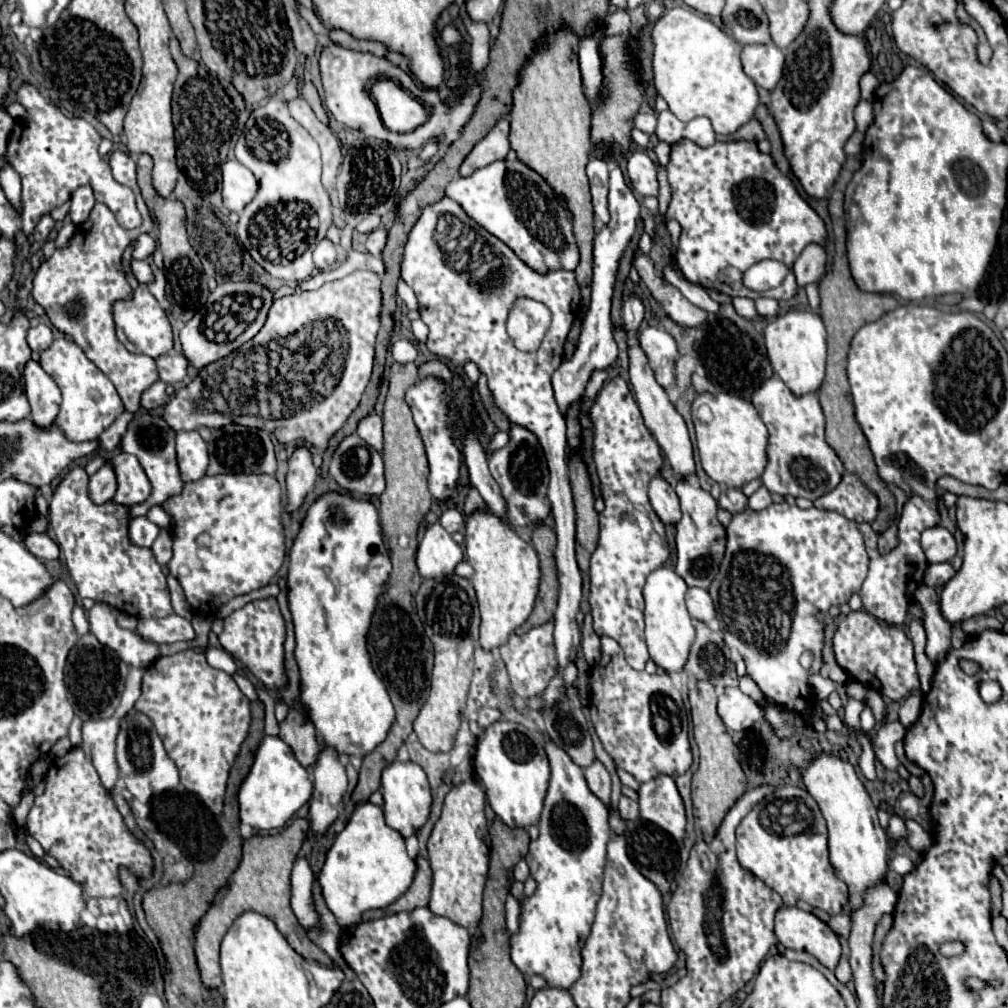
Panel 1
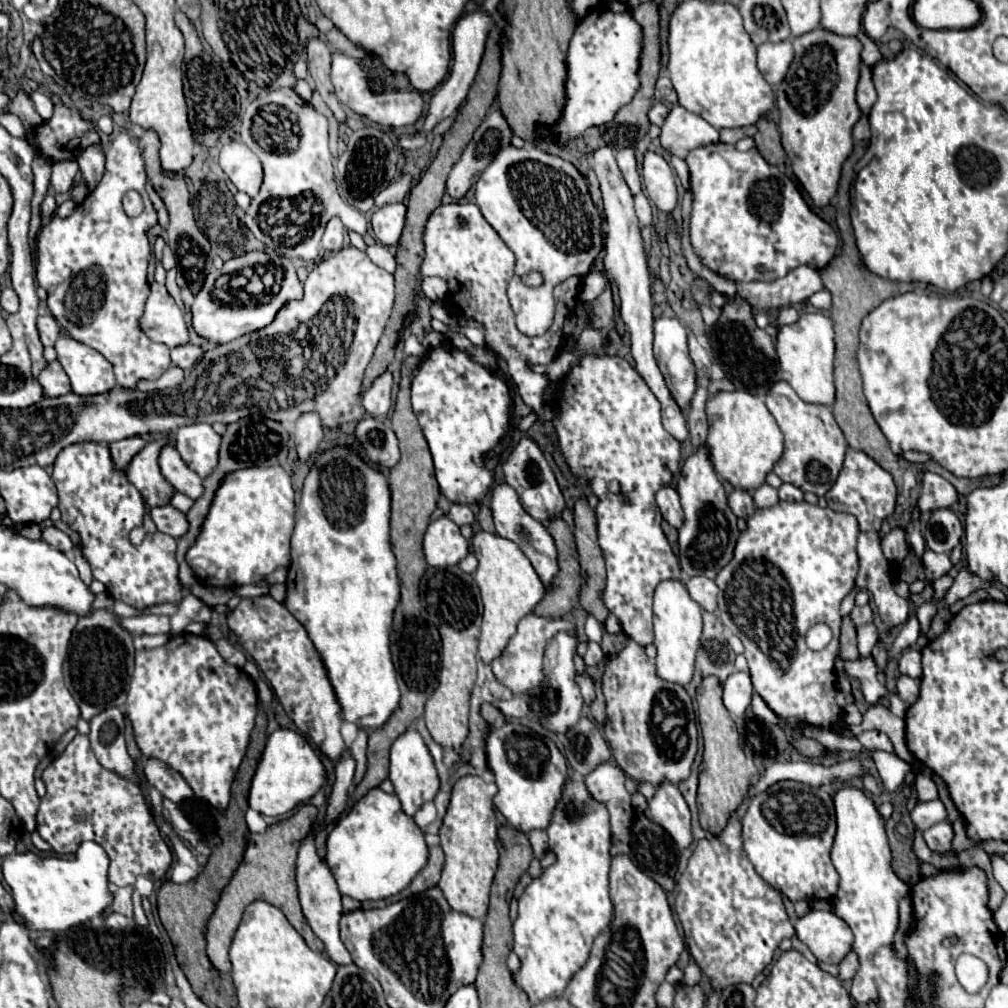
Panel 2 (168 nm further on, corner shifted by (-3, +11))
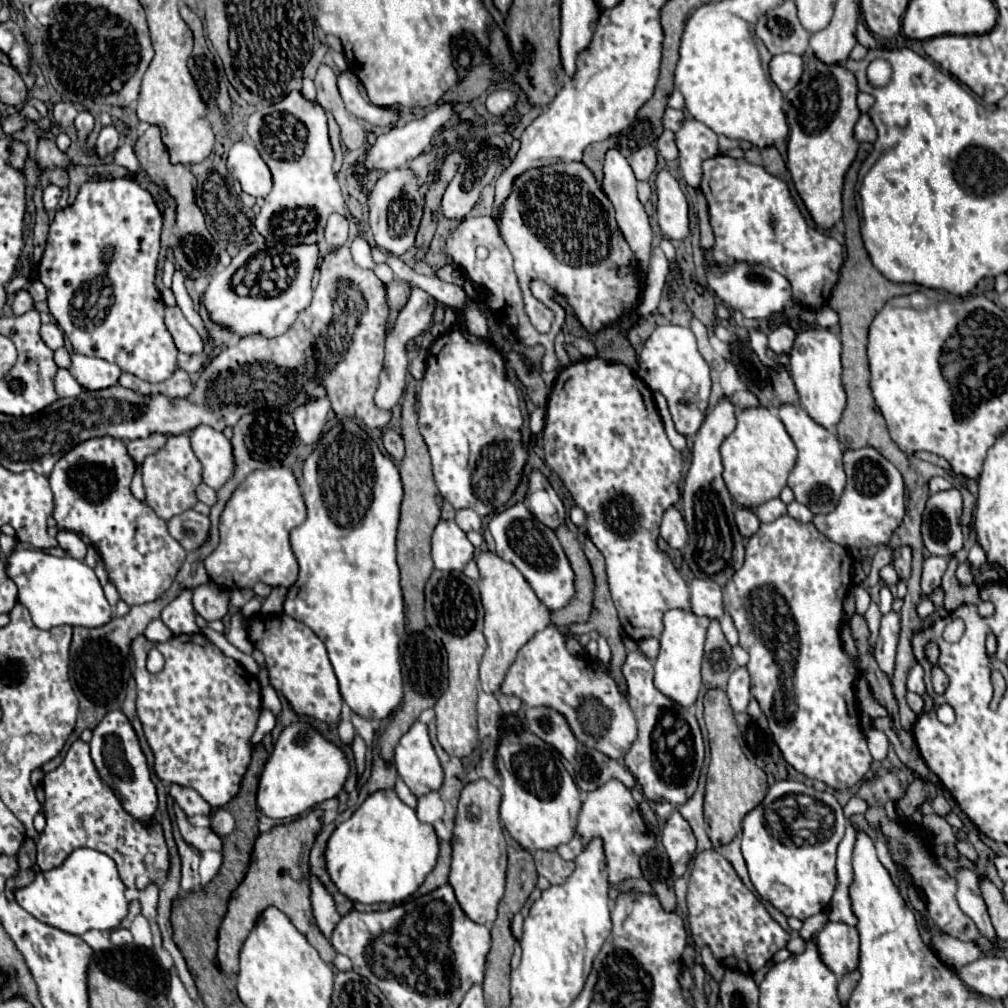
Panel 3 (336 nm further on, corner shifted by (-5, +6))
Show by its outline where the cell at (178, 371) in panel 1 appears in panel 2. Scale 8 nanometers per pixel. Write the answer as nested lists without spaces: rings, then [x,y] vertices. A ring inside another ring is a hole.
[[[179,345],[179,347],[173,347],[171,349],[171,361],[175,365],[179,365],[181,369],[189,369],[195,365],[195,361],[203,355],[203,349],[197,347],[197,345]]]

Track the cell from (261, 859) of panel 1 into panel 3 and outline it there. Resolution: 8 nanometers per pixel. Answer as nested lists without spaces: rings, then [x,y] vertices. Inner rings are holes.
[[[313,808],[307,816],[301,816],[289,824],[273,826],[269,832],[257,836],[247,876],[233,892],[229,906],[227,906],[227,914],[221,922],[219,936],[217,936],[217,942],[219,942],[217,962],[229,978],[237,976],[239,950],[241,950],[247,934],[251,932],[257,916],[269,906],[275,906],[283,914],[287,914],[289,920],[293,922],[293,926],[303,936],[307,936],[309,944],[319,952],[319,956],[325,962],[331,962],[335,958],[337,952],[333,950],[331,942],[325,940],[325,936],[321,936],[321,932],[313,920],[313,912],[311,912],[311,904],[309,904],[309,850],[315,842],[317,832],[321,830],[321,816],[323,816],[323,810]]]

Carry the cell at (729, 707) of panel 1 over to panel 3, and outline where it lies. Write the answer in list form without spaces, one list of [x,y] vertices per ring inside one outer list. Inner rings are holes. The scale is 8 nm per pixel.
[[[737,668],[733,672],[733,676],[729,678],[729,686],[727,686],[727,696],[731,702],[733,712],[745,712],[747,704],[751,700],[751,682],[749,682],[749,672],[747,668]]]

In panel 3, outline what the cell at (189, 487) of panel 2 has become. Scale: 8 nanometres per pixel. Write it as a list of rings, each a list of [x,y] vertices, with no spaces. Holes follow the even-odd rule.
[[[199,484],[195,492],[197,492],[197,500],[201,500],[201,502],[203,502],[203,504],[207,504],[207,506],[213,506],[213,504],[217,502],[215,490],[213,490],[213,488],[209,488],[207,484]]]

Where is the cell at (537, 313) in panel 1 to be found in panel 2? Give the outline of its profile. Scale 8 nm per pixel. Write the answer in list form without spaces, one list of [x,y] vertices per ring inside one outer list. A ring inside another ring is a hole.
[[[509,145],[499,151],[497,159],[477,179],[475,197],[483,217],[489,221],[489,225],[497,231],[497,235],[515,255],[515,275],[509,283],[509,301],[515,311],[519,331],[529,337],[547,333],[555,313],[553,287],[563,283],[571,275],[583,277],[583,273],[589,273],[599,251],[603,249],[603,221],[589,195],[589,187],[583,175],[569,161],[545,153],[543,149],[537,149],[533,145],[525,145],[523,149],[517,149]],[[527,271],[539,271],[545,279],[543,287],[533,289],[523,285],[521,275]]]

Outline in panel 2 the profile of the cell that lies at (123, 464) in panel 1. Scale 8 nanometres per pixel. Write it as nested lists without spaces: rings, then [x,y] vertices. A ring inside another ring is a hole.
[[[165,435],[151,441],[145,449],[141,449],[127,467],[129,481],[139,489],[143,499],[151,507],[163,507],[171,501],[175,487],[163,479],[159,471],[159,455],[165,445],[175,445],[175,437]]]

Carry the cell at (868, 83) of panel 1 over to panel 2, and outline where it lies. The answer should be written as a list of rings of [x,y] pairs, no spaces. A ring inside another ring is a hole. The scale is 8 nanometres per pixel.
[[[859,31],[859,33],[857,33],[857,39],[859,39],[859,41],[861,41],[861,45],[863,45],[861,59],[863,59],[869,67],[873,67],[873,65],[881,59],[881,53],[879,53],[877,43],[875,43],[873,39],[869,39],[869,37],[865,35],[865,31]]]

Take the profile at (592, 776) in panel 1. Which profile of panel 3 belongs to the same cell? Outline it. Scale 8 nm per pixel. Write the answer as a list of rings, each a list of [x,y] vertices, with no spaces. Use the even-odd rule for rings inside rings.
[[[609,780],[603,786],[589,792],[587,800],[583,802],[581,814],[579,814],[577,834],[581,836],[583,844],[587,844],[593,836],[599,836],[603,840],[607,866],[609,866],[609,882],[621,882],[623,878],[639,876],[641,856],[647,850],[655,848],[655,836],[647,832],[647,826],[641,818],[639,804],[633,800],[631,790],[619,780]]]

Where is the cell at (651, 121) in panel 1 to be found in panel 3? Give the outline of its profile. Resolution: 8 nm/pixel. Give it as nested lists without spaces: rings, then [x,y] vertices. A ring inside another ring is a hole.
[[[667,108],[667,110],[665,110],[665,114],[663,114],[663,128],[677,132],[677,128],[681,128],[681,122],[683,122],[683,118],[685,118],[685,114],[683,114],[681,110]]]

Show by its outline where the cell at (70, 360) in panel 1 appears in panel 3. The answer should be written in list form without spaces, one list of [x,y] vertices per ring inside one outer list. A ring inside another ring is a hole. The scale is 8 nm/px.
[[[77,352],[71,354],[69,372],[85,390],[103,390],[115,386],[121,376],[121,368],[117,364]]]

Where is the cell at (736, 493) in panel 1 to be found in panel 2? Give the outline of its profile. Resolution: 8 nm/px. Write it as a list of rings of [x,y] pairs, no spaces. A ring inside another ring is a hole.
[[[735,489],[729,495],[729,507],[731,507],[731,511],[739,519],[749,519],[751,517],[751,511],[755,511],[755,503],[753,503],[751,493],[749,491],[741,491],[741,489]]]

